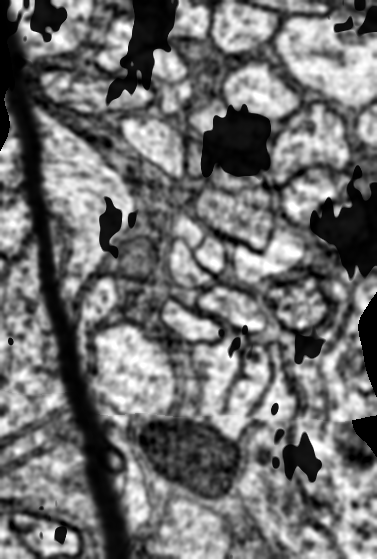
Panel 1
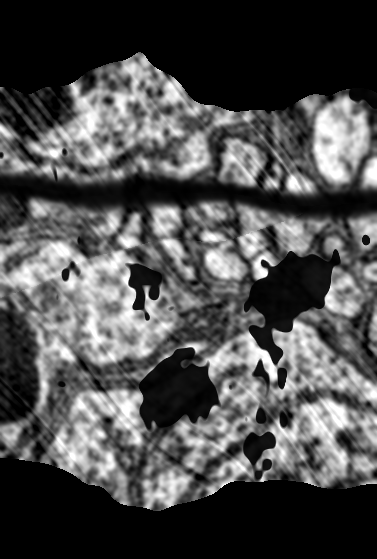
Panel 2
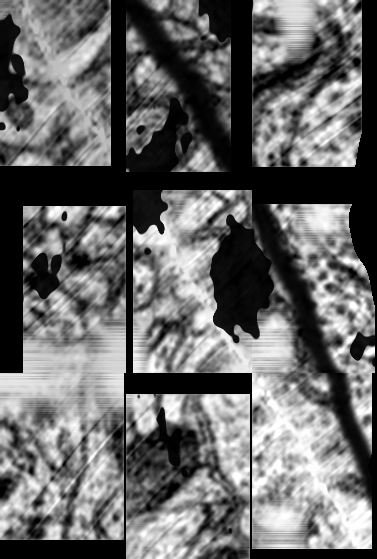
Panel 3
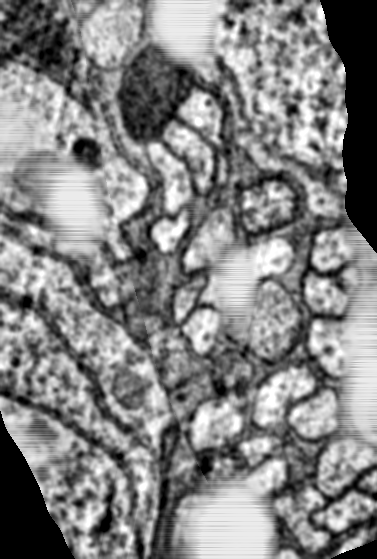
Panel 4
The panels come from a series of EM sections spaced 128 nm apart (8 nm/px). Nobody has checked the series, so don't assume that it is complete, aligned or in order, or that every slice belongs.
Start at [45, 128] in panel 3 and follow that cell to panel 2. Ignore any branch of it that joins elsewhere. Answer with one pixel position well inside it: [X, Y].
[338, 140]

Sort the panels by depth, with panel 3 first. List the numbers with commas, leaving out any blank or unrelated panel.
3, 4, 1, 2

